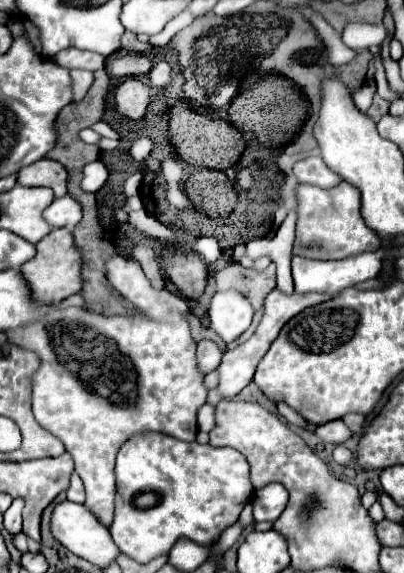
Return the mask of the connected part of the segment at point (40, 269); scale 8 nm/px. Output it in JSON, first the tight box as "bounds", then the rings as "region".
{"bounds":[21,229,83,303],"region":[[[53,229],[47,237],[43,237],[43,241],[37,243],[37,257],[27,261],[27,265],[23,265],[21,271],[31,285],[35,301],[59,303],[67,299],[69,295],[79,293],[83,289],[81,265],[83,265],[83,257],[73,243],[73,233],[69,229]]]}

